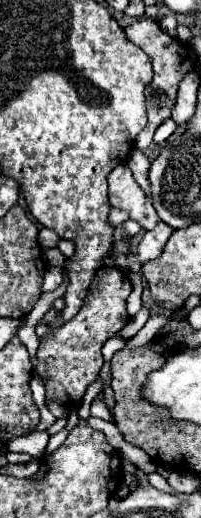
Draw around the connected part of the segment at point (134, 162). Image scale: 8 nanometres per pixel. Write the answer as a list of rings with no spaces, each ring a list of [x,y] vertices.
[[[133,148],[131,152],[131,158],[129,158],[129,164],[127,164],[135,176],[135,180],[141,184],[141,188],[151,194],[149,190],[149,180],[147,180],[147,170],[149,170],[149,160],[143,152],[139,152],[139,148]]]

